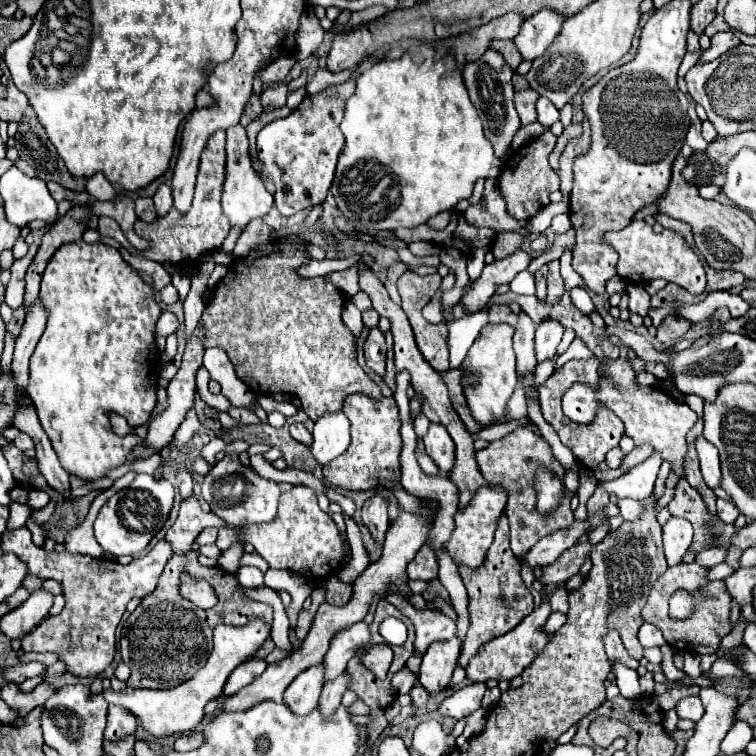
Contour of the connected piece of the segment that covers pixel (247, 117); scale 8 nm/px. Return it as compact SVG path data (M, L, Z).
M251 94L249 100L245 102L245 110L241 114L241 126L246 127L247 122L251 122L253 118L257 118L261 112L263 112L263 108L261 108L261 96L259 94Z

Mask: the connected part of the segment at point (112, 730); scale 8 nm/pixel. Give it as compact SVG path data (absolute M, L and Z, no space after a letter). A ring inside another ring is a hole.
M109 706L109 716L107 716L107 728L105 728L105 740L117 742L123 740L125 736L135 734L137 720L129 712L123 712L123 708Z

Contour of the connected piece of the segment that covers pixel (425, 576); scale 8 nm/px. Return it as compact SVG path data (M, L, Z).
M423 546L417 552L417 558L413 558L413 562L409 562L407 566L407 578L409 580L423 580L429 582L437 576L437 560L435 554L429 546Z

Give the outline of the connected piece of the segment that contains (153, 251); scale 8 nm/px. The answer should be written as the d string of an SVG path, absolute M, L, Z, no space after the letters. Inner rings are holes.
M217 130L211 134L211 138L207 140L207 146L203 148L201 152L201 160L199 160L199 174L197 174L197 186L195 186L195 198L193 198L193 206L189 210L187 216L179 216L179 212L175 212L175 208L163 216L163 218L157 218L155 222L147 224L147 222L141 222L137 220L135 222L135 234L141 236L141 238L147 238L151 244L147 250L137 250L129 244L129 240L125 238L121 226L113 220L113 218L107 218L107 216L101 216L99 218L99 224L97 224L97 232L101 236L111 236L115 238L117 242L123 244L123 248L127 248L131 254L141 254L149 260L155 260L155 262L163 262L163 260L169 260L169 262L185 262L185 260L197 260L199 256L203 256L205 252L209 250L215 250L223 244L223 240L227 238L229 234L229 220L221 208L221 188L223 188L223 168L225 168L225 130Z

